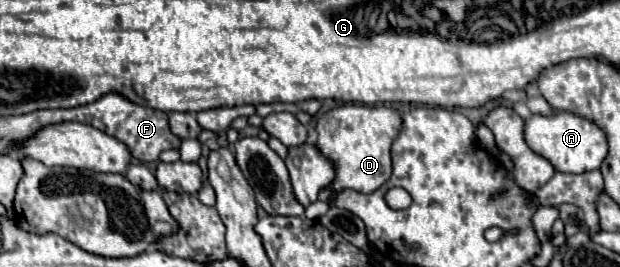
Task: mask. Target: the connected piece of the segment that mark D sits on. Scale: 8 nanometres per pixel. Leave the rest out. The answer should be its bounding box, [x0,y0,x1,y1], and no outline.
[316,105,402,201]

